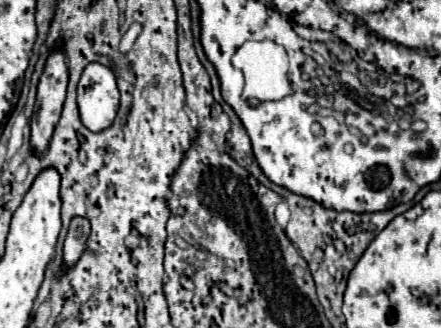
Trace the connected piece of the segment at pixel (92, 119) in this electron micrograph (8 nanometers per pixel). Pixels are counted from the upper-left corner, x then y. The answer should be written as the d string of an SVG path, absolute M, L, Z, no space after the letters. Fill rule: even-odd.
M100 63L86 65L78 83L78 107L84 127L102 131L114 123L120 105L120 93L114 71Z

